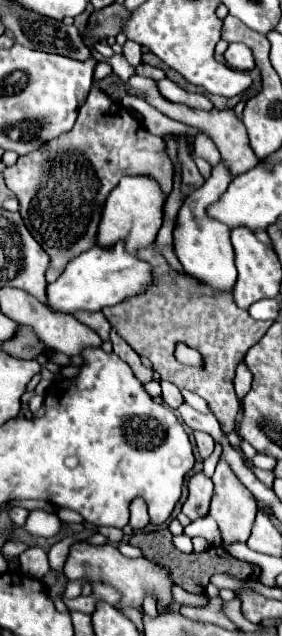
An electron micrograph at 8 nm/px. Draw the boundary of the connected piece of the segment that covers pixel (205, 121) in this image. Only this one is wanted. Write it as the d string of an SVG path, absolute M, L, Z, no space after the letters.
M132 75L130 77L130 85L134 89L140 89L142 93L148 93L148 97L142 97L146 103L150 103L154 109L158 109L160 113L164 113L166 117L170 119L176 119L180 123L186 123L190 127L196 127L196 129L202 129L218 147L218 151L222 153L222 159L224 163L230 167L230 171L234 175L240 175L240 173L246 173L248 169L254 169L260 159L254 155L252 147L250 147L250 141L248 141L248 135L246 135L246 127L242 125L242 121L234 115L234 111L218 111L218 109L212 109L212 111L200 111L200 109L192 109L192 107L186 107L186 105L176 105L172 101L164 101L164 97L160 97L160 93L156 93L156 81L148 79L148 77L140 77L140 75Z

